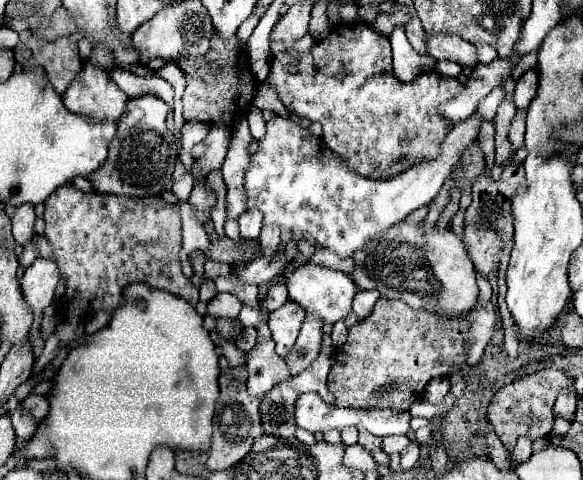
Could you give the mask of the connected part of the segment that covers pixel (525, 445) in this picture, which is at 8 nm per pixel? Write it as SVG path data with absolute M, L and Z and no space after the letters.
M526 437L518 439L518 445L512 451L512 461L514 463L524 463L526 459L530 459L530 455L532 455L532 441L526 439Z

